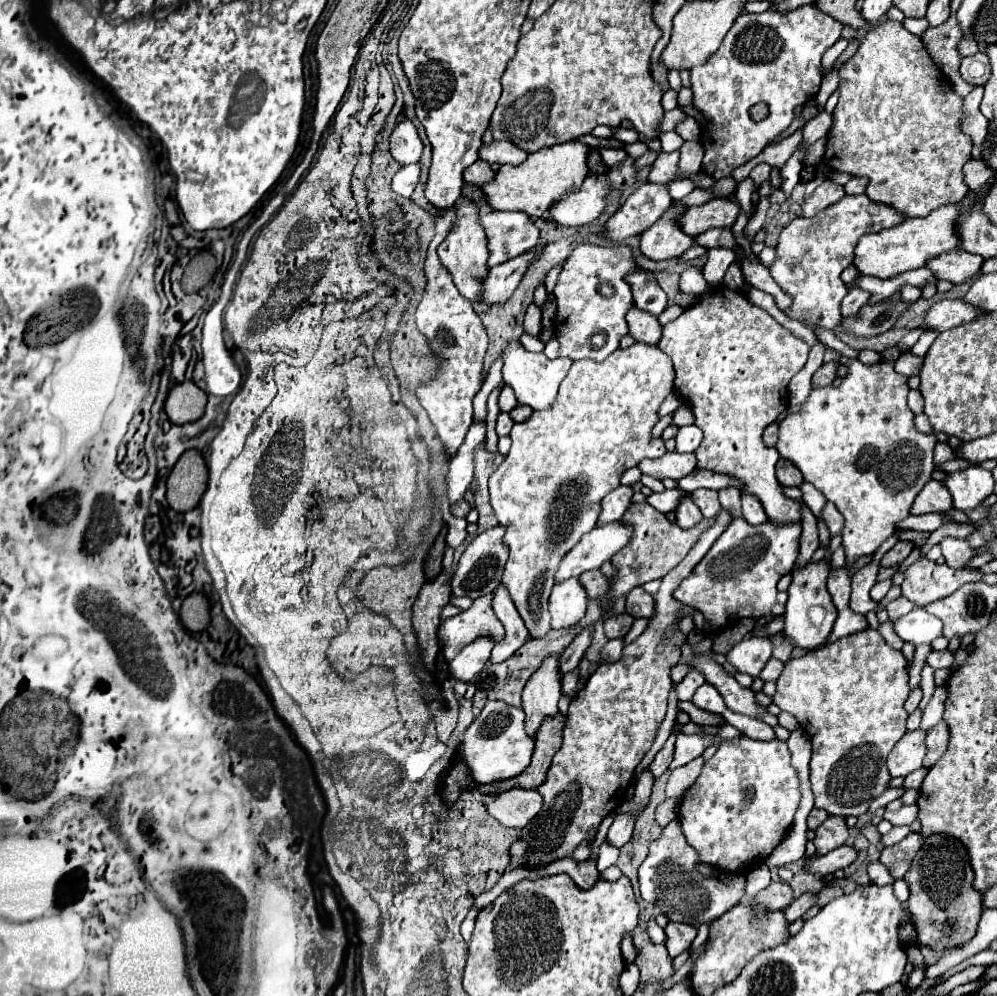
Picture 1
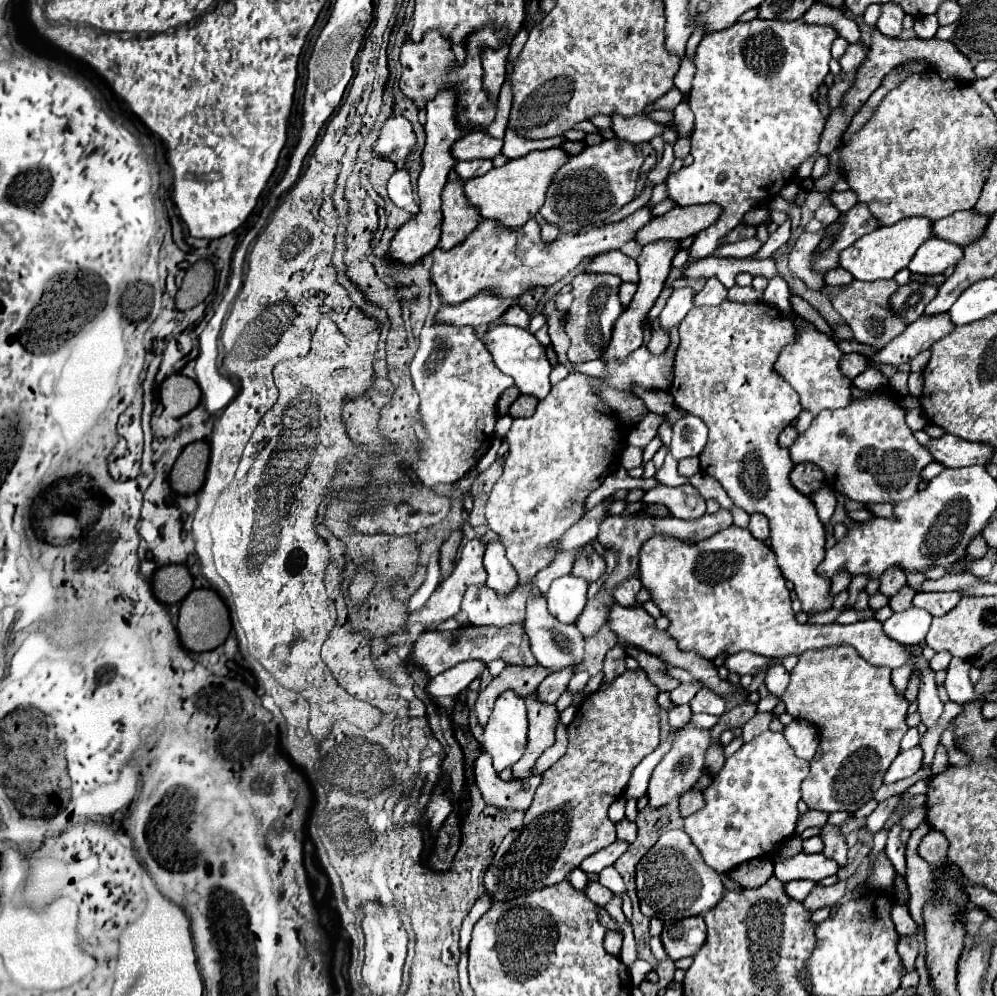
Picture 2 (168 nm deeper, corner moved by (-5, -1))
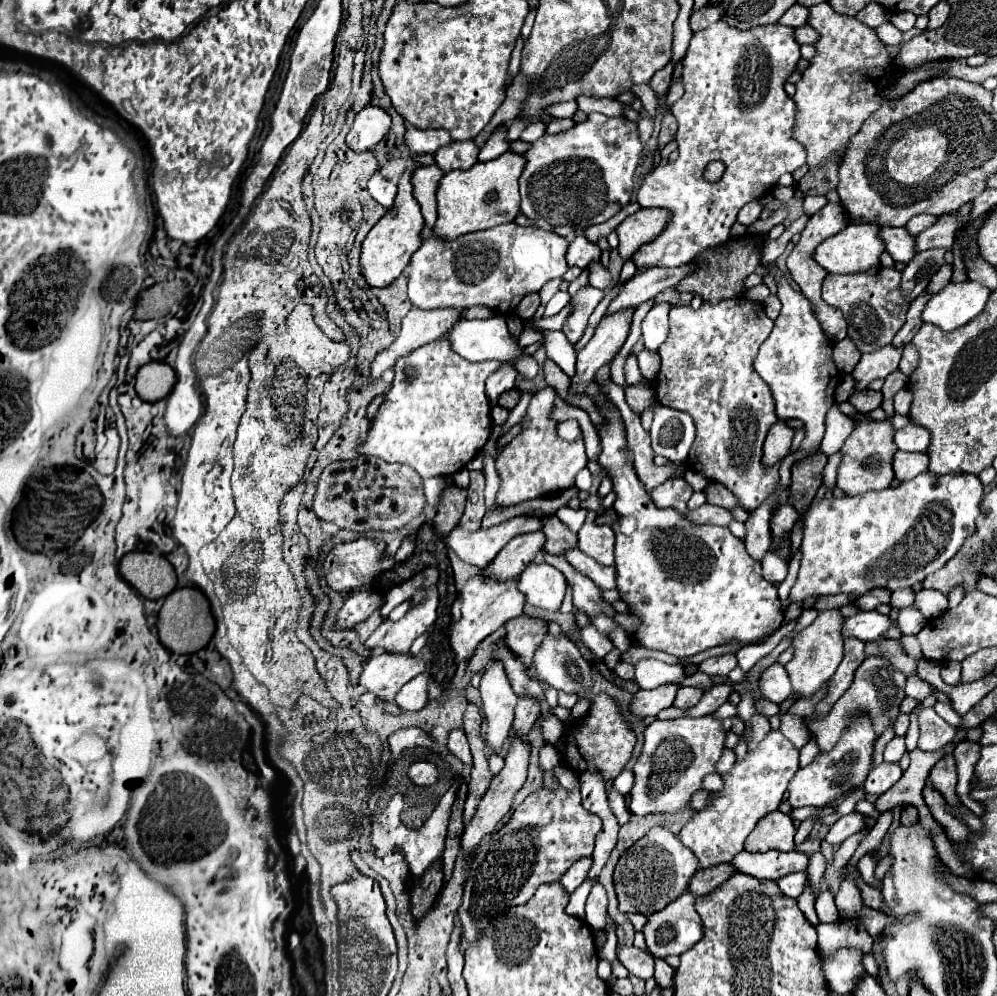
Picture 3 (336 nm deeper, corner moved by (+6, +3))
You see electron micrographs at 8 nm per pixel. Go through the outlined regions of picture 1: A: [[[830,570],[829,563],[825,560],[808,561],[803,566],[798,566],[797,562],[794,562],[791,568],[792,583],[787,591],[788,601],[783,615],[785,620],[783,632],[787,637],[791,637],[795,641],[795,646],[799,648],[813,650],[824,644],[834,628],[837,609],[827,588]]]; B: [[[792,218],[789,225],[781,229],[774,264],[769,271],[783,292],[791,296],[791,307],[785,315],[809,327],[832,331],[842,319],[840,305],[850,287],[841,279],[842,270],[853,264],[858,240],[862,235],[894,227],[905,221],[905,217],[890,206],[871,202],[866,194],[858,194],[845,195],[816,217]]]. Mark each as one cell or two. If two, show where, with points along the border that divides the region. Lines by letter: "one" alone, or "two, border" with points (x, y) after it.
A: one
B: one

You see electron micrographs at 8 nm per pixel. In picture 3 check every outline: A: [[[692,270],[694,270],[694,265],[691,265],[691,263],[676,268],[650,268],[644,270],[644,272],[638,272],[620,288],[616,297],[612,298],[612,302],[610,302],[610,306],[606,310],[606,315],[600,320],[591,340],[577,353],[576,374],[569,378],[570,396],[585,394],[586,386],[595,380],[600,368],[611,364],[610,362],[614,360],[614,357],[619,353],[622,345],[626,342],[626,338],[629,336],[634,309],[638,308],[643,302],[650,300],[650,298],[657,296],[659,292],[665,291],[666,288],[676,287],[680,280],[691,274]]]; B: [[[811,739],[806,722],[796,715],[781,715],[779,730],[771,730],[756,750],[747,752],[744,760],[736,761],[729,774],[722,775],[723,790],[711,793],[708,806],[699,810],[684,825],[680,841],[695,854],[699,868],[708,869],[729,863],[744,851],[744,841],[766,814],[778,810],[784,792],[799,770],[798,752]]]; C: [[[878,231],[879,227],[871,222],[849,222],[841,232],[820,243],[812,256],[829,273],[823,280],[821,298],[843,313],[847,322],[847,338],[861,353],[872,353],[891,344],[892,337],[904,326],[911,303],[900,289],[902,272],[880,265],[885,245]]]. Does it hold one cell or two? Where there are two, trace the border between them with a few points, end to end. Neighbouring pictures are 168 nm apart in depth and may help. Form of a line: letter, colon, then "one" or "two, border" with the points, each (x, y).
A: two, border (633, 309), (627, 308), (605, 316)
B: two, border (779, 730), (789, 741), (798, 751)
C: two, border (879, 265), (853, 273), (829, 273)

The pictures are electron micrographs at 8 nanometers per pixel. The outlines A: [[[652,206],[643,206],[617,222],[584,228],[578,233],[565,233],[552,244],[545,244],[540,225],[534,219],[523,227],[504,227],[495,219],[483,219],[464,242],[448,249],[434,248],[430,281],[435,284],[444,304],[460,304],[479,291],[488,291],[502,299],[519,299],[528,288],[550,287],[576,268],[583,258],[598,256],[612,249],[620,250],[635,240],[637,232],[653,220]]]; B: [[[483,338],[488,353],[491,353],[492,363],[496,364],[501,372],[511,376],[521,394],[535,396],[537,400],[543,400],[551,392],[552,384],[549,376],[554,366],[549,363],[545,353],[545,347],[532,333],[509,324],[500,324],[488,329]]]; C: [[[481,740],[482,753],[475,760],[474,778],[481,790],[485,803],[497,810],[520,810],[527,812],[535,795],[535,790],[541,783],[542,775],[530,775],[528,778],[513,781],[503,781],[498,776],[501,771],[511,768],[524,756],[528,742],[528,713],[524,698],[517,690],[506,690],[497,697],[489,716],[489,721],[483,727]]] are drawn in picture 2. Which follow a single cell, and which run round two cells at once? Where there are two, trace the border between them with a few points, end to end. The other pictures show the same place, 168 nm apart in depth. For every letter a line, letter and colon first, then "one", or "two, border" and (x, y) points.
A: one
B: one
C: two, border (482, 753), (484, 752), (491, 759), (491, 765), (497, 775)

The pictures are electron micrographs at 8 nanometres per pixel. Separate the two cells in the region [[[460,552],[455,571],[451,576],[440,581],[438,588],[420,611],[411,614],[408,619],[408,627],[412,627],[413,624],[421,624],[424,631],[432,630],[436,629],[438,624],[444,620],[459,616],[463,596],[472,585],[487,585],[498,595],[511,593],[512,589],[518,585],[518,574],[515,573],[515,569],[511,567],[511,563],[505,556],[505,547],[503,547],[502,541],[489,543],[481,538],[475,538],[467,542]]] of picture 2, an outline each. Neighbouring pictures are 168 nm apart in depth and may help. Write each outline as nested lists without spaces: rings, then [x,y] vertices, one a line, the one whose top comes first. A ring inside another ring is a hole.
[[[475,538],[462,547],[455,571],[452,572],[451,576],[440,581],[438,588],[435,589],[433,595],[427,600],[420,611],[415,611],[415,613],[411,614],[411,617],[408,619],[408,627],[412,627],[413,624],[421,624],[424,631],[432,630],[436,629],[438,624],[444,620],[459,616],[466,590],[472,585],[486,585],[487,570],[483,565],[483,557],[488,544],[490,543],[481,540],[481,538]]]
[[[502,541],[491,542],[487,545],[483,565],[487,570],[486,585],[498,595],[511,593],[512,589],[518,585],[518,574],[505,556]]]

